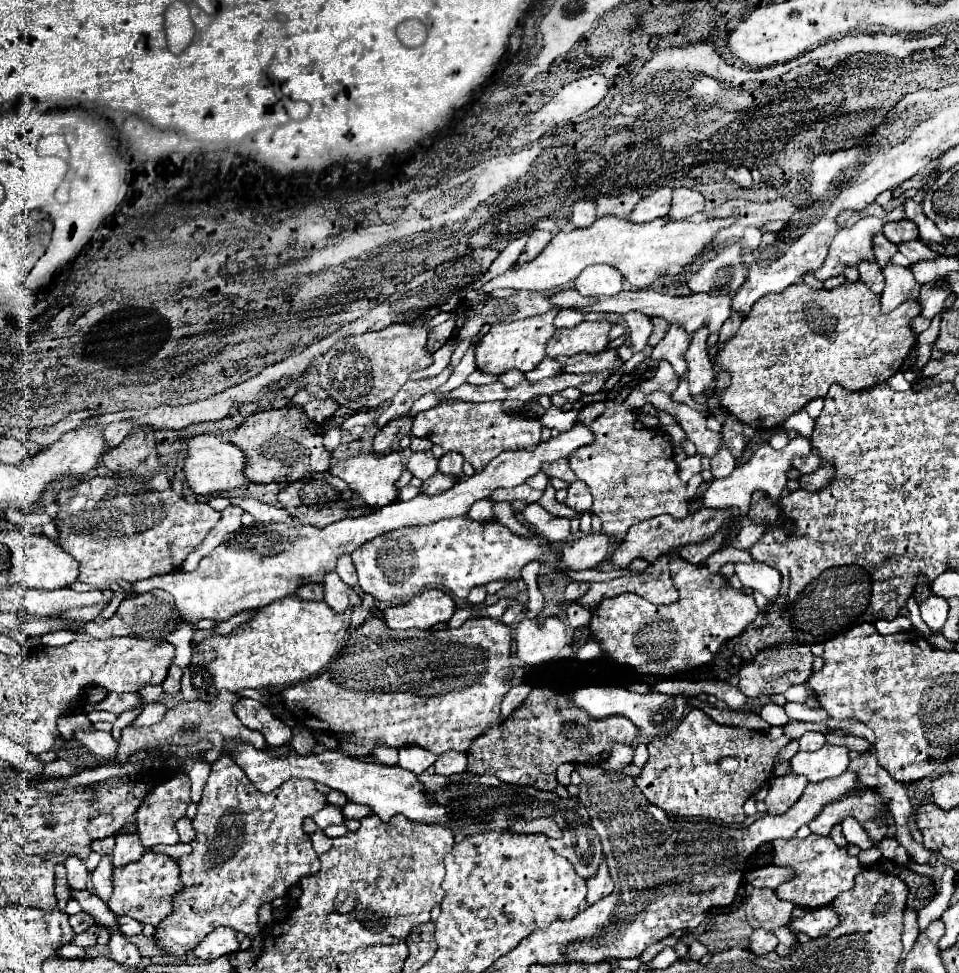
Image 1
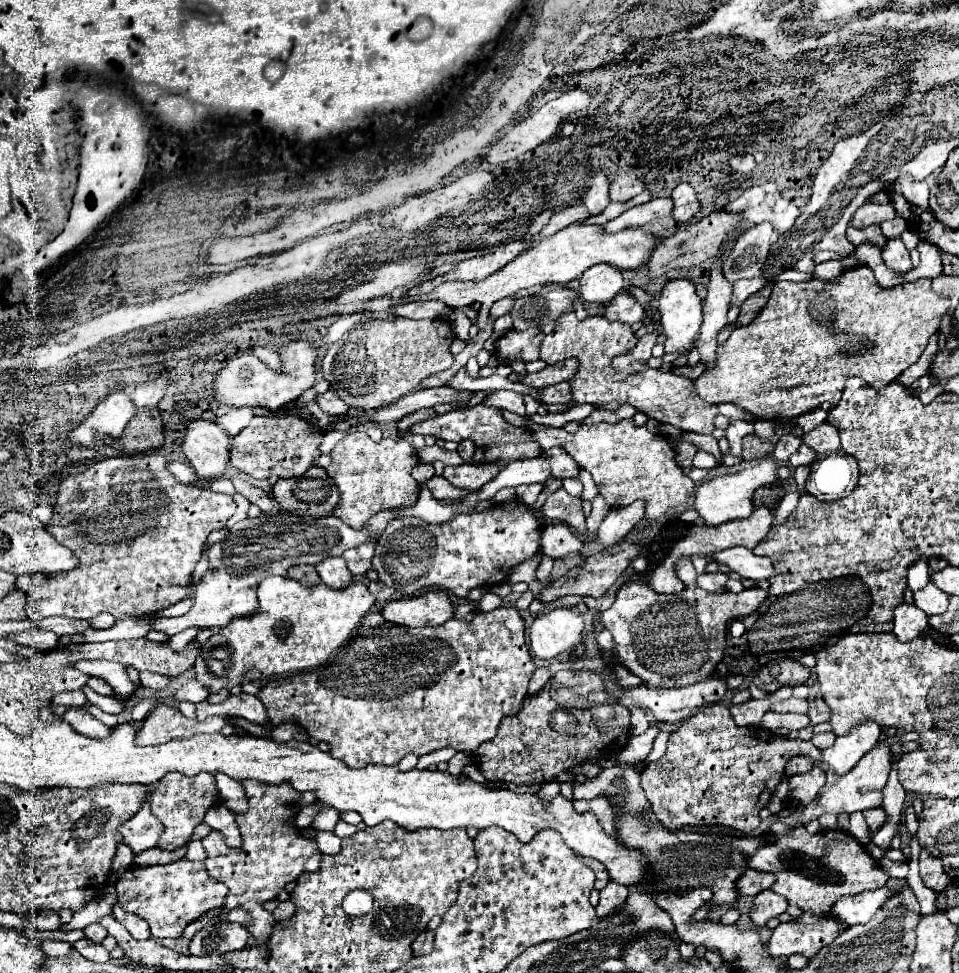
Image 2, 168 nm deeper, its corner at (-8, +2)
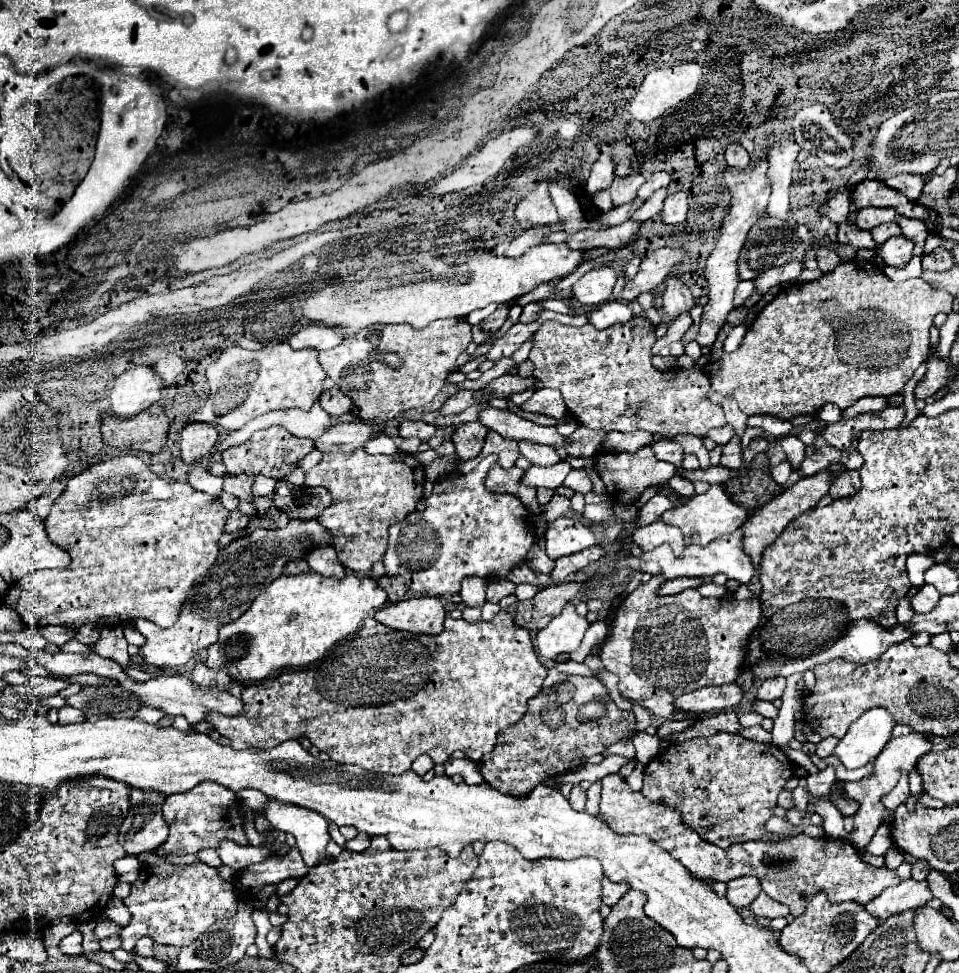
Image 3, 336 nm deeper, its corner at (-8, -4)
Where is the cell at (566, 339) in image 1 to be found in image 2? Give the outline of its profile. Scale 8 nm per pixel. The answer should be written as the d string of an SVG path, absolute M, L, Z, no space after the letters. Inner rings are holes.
M564 313L558 319L554 331L544 337L540 347L540 359L544 359L548 365L570 357L576 357L580 361L578 373L570 381L574 401L578 403L590 403L604 409L616 409L622 403L630 403L638 411L646 413L650 419L656 419L660 423L670 423L682 431L712 435L716 407L698 397L690 379L678 377L670 371L650 369L644 363L634 363L624 373L612 371L612 357L632 349L636 341L638 339L626 323L608 321L604 315L588 315L584 321L580 321L574 313Z

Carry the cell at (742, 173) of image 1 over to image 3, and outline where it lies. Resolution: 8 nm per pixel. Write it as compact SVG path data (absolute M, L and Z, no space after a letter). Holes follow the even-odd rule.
M728 143L724 155L726 155L726 163L732 169L744 169L750 165L750 155L740 143Z

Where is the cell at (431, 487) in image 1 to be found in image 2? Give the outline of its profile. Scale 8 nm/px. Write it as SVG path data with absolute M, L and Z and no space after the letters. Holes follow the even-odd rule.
M462 463L462 465L456 465L456 467L446 467L444 477L454 487L460 487L460 489L466 489L466 491L476 491L476 489L480 489L480 485L488 483L498 471L500 471L498 465Z

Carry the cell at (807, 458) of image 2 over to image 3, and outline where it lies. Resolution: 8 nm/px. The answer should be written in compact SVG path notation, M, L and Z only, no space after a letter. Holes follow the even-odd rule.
M794 435L782 437L782 439L780 439L780 445L782 445L782 451L786 451L786 453L790 455L792 467L794 467L794 469L800 467L802 459L804 459L804 449L806 449L806 445L804 445L798 437L794 437Z

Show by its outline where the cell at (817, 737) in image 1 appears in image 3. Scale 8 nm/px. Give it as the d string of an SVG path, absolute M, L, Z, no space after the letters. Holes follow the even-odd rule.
M826 737L826 739L822 739L822 741L816 745L816 755L822 757L822 759L828 757L828 755L832 755L836 745L838 745L838 739L836 739L836 737Z

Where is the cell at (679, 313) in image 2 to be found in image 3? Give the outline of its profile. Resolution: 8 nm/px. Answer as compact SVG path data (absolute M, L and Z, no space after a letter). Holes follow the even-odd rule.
M668 275L666 289L662 293L662 313L668 317L678 317L680 313L690 311L696 305L690 289L680 281L678 275Z

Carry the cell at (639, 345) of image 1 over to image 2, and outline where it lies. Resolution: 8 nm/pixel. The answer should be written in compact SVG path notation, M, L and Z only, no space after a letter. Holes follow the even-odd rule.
M620 293L620 297L612 299L610 305L606 305L604 313L608 315L610 321L620 321L620 323L638 323L644 319L646 311L640 307L640 303L636 303L636 299L630 293Z

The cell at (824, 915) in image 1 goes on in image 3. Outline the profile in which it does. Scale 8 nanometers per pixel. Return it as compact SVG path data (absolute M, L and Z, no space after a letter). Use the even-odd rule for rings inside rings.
M908 879L908 881L900 881L894 887L888 887L882 895L872 899L866 907L868 911L872 911L872 915L884 921L890 915L922 907L930 899L932 899L932 891L930 891L928 881Z

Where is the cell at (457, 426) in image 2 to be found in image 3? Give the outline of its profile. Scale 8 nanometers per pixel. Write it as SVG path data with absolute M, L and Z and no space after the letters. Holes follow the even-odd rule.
M402 421L400 423L400 437L404 437L404 439L408 439L408 437L418 437L418 439L422 439L422 441L426 441L428 437L432 437L434 435L434 431L436 431L436 427L434 425L428 425L428 423L424 423L424 421Z

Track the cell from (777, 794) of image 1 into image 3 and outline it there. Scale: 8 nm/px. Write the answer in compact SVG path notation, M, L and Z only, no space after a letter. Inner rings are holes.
M826 767L824 771L818 771L814 775L808 775L808 789L816 799L828 799L832 785L836 783L834 767Z

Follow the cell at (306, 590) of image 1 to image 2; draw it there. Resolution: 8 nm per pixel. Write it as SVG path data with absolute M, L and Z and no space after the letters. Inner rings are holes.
M298 565L298 567L292 567L288 569L288 575L296 581L300 581L302 585L318 585L320 583L320 577L314 569L314 565Z

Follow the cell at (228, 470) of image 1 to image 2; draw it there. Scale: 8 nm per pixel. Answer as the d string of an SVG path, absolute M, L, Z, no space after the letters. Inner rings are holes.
M204 419L192 421L186 427L182 447L202 483L210 483L226 473L230 463L230 435L220 431L218 423Z

